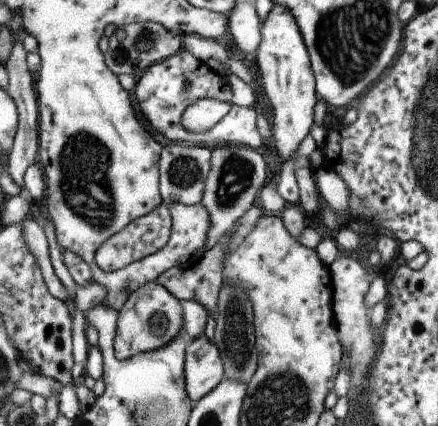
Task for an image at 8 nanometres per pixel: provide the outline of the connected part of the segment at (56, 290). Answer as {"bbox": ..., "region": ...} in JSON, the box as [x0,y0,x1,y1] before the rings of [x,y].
{"bbox":[24,217,76,321],"region":[[[26,217],[24,221],[26,229],[28,229],[28,245],[32,247],[32,251],[36,251],[36,257],[40,261],[40,267],[44,269],[44,281],[48,285],[48,289],[54,293],[54,297],[58,297],[60,301],[64,301],[70,309],[70,317],[74,321],[74,313],[76,313],[76,303],[70,299],[66,287],[62,285],[62,281],[58,279],[56,275],[56,269],[54,269],[54,263],[52,263],[52,257],[50,257],[50,243],[48,243],[48,237],[42,229],[42,225],[38,221],[34,221],[32,217]]]}

